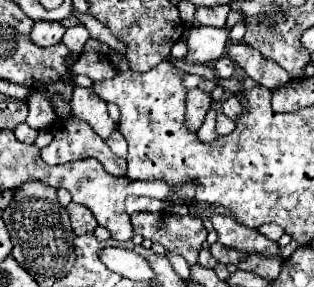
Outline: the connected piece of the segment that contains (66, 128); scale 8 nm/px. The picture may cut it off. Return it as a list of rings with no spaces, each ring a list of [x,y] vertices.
[[[69,116],[65,120],[61,118],[51,128],[51,134],[53,142],[45,146],[39,154],[45,164],[55,166],[83,158],[97,158],[109,174],[125,176],[127,162],[123,158],[113,156],[105,140],[101,140],[83,120],[77,120],[75,116]]]

